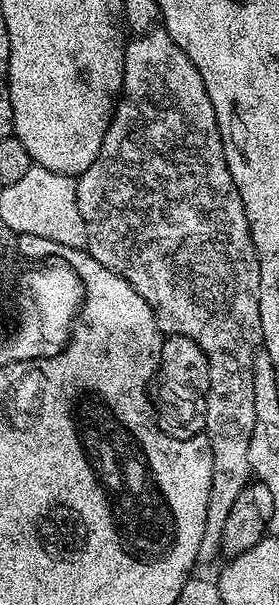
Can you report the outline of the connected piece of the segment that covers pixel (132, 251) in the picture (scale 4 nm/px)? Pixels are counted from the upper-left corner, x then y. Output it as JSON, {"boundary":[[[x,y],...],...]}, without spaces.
{"boundary":[[[153,27],[146,33],[131,36],[126,42],[124,55],[124,75],[122,91],[114,107],[114,116],[104,135],[104,143],[100,143],[100,155],[88,167],[88,171],[80,174],[76,181],[78,190],[76,199],[80,207],[80,215],[84,215],[86,224],[86,249],[104,267],[122,269],[126,278],[134,281],[137,289],[142,290],[150,299],[157,312],[154,317],[163,334],[169,335],[173,330],[190,333],[197,337],[210,353],[213,365],[214,390],[211,390],[210,401],[210,433],[212,451],[212,491],[208,503],[208,519],[204,523],[204,539],[200,539],[199,562],[205,563],[219,556],[224,535],[224,522],[228,520],[228,511],[232,511],[232,503],[244,491],[244,487],[252,480],[250,471],[250,444],[252,443],[252,427],[256,427],[256,403],[254,399],[254,354],[262,345],[262,324],[260,323],[260,263],[252,243],[252,235],[248,227],[248,219],[244,215],[244,203],[240,199],[240,191],[236,183],[232,183],[232,175],[228,171],[228,163],[224,159],[224,143],[220,135],[220,127],[216,123],[216,111],[212,107],[212,99],[208,99],[208,91],[204,91],[204,79],[200,79],[200,71],[184,55],[184,51],[166,33],[165,28]]]}

